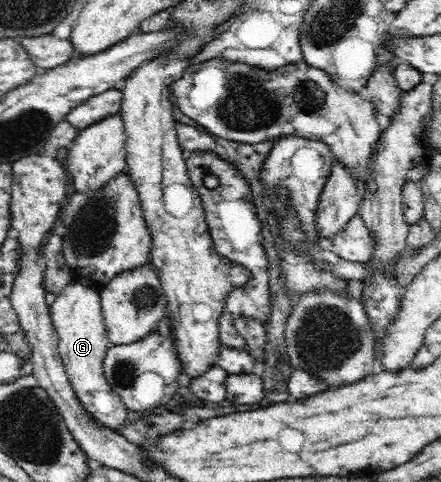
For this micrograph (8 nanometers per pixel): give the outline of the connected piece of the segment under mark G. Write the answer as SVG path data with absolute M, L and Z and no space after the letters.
M74 279L64 287L62 293L49 307L49 311L58 334L57 346L66 375L82 408L92 414L94 420L98 420L110 430L119 432L125 424L128 407L105 378L103 361L111 341L104 323L100 294L101 292L95 287Z

